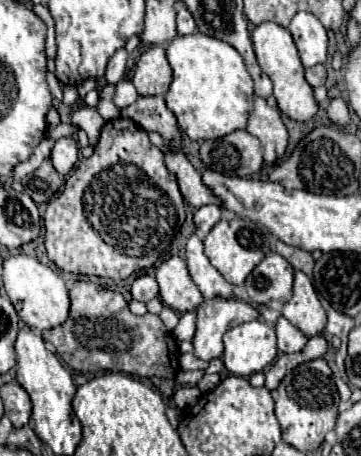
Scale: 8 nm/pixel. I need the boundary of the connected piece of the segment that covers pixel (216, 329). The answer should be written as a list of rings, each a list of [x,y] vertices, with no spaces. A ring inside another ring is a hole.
[[[222,297],[202,301],[196,313],[198,313],[198,321],[192,339],[194,345],[192,353],[204,361],[222,357],[222,337],[228,329],[258,319],[258,311],[252,305],[244,301],[222,299]]]

